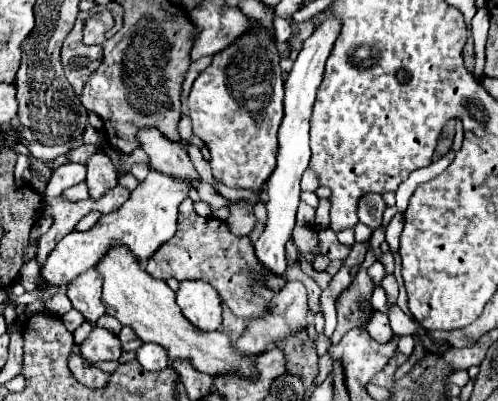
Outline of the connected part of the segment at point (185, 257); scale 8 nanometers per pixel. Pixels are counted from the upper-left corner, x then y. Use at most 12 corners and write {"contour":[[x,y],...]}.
{"contour":[[178,206],[178,230],[146,262],[158,280],[206,280],[240,318],[286,284],[248,236]]}

